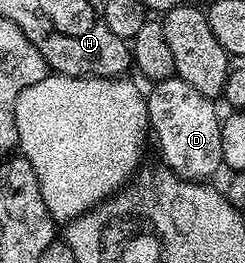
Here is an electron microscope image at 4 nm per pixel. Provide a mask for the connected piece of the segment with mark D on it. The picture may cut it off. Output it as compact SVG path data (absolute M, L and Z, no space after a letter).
M173 75L171 78L167 78L166 80L159 80L156 81L150 87L147 92L148 100L147 110L149 111L149 128L151 129L151 136L152 139L157 139L157 148L161 151L161 156L163 159L164 167L169 168L176 176L182 176L184 180L196 180L198 182L205 182L208 181L210 178L209 176L213 176L216 174L217 171L222 171L223 168L223 138L221 137L221 122L223 119L222 113L217 113L217 108L212 99L208 96L204 96L203 94L199 94L199 90L195 90L195 86L187 86L187 82L183 82L177 75Z

